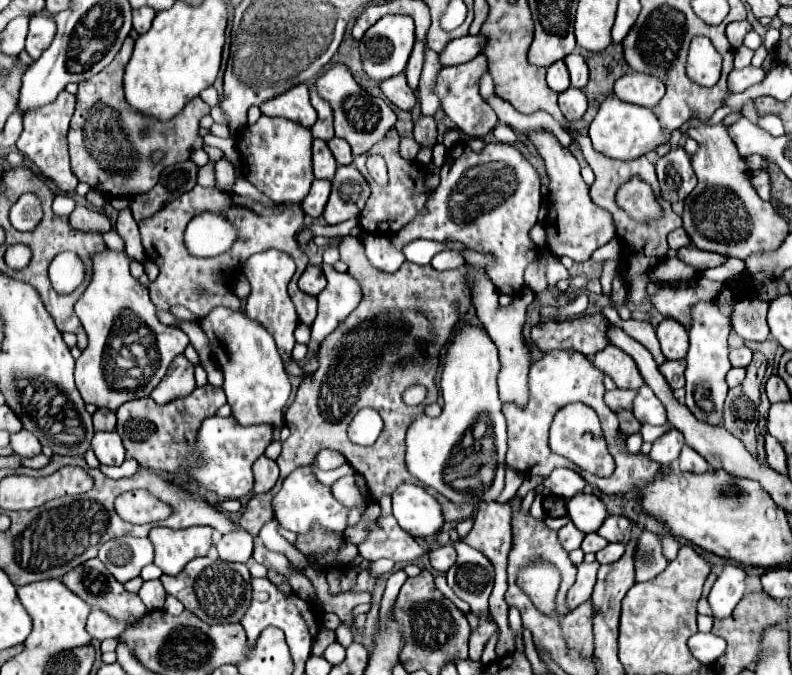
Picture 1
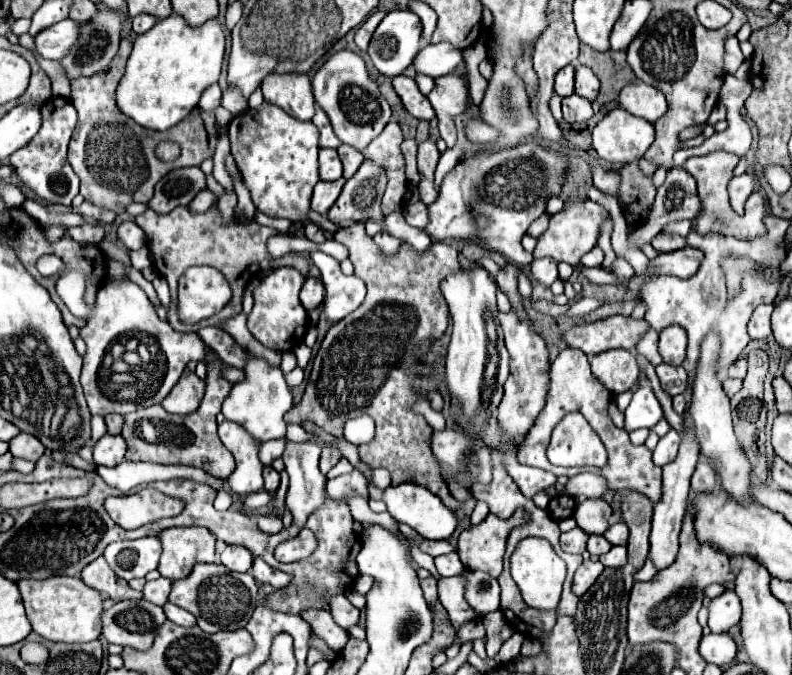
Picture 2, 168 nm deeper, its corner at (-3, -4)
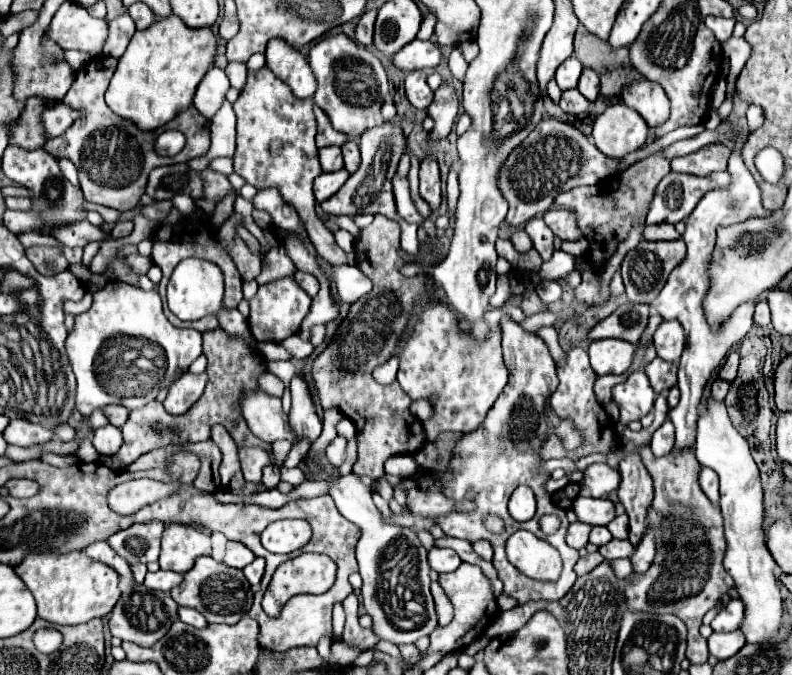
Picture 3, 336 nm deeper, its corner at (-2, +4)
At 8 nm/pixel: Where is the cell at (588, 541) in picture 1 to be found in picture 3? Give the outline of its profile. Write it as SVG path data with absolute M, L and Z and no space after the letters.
M594 526L594 528L592 528L592 532L590 532L590 542L596 544L598 548L600 548L602 544L608 544L610 540L612 540L612 534L610 534L610 530L608 530L606 526Z

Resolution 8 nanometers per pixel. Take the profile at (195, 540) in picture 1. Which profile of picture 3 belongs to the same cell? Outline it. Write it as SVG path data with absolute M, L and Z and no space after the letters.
M172 524L166 528L162 536L162 552L160 552L160 568L174 572L188 572L196 558L210 556L210 536L198 528Z

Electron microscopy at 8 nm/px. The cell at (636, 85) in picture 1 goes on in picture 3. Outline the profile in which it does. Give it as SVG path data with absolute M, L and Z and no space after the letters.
M640 80L622 90L626 106L634 108L650 128L660 126L670 116L670 100L664 88L650 80Z

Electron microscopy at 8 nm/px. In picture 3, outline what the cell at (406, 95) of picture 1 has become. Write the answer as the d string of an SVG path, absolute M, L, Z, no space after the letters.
M422 70L406 74L406 96L414 108L428 108L432 104L434 92L426 82L426 74Z

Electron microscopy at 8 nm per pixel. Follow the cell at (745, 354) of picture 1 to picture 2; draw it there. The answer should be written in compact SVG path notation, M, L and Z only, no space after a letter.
M743 356L743 358L739 358L735 364L729 366L727 376L731 376L731 378L745 378L745 372L747 372L747 358Z

